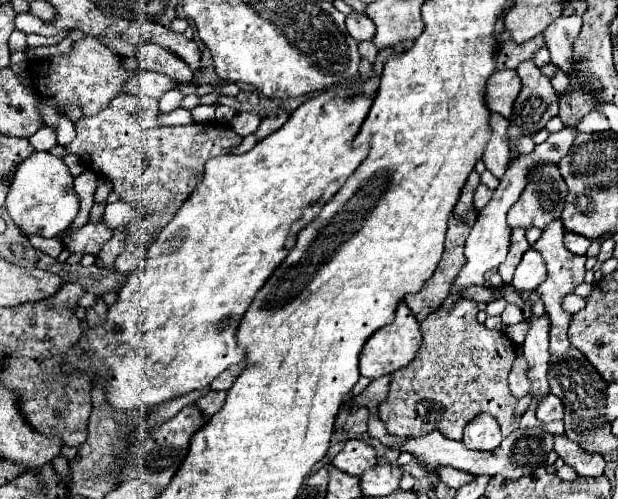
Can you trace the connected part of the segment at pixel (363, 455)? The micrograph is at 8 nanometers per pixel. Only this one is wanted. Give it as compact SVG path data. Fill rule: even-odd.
M350 439L344 449L336 455L332 465L348 475L360 477L364 471L372 469L376 465L376 451L370 443L362 439Z

